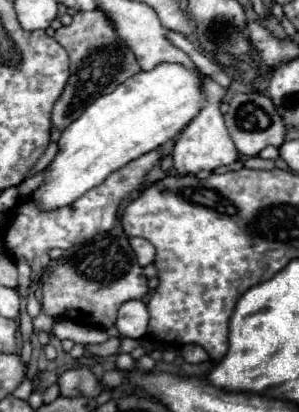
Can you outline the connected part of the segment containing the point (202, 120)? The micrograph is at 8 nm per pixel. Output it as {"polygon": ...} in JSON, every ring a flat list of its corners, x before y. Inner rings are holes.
{"polygon":[[205,78,203,80,203,90,207,92,207,106,201,110,201,114,197,114,181,132,179,140,175,142,175,148,171,152,173,156,173,168,177,174,197,174,199,170,215,170,219,166,225,164,233,164,237,160,237,150,235,144,231,142,225,122,223,122,223,114,219,110,219,102,225,96,225,88,219,86,215,80]]}

